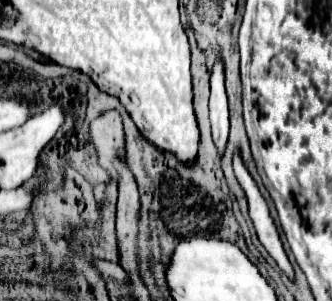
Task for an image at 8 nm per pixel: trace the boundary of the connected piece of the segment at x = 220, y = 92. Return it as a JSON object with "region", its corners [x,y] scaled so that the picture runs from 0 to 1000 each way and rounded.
{"region":[[[657,196],[639,223],[633,249],[633,409],[639,409],[639,455],[663,502],[675,508],[681,468],[687,468],[687,336],[681,336],[681,296],[675,296],[675,209]]]}

